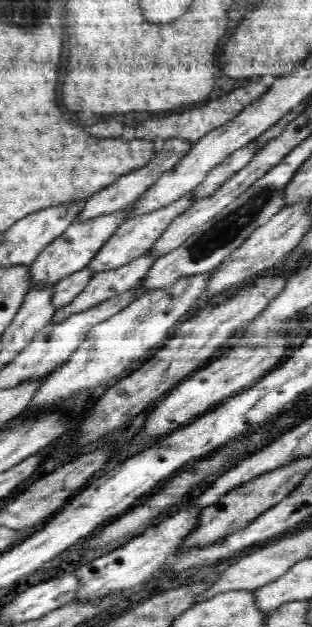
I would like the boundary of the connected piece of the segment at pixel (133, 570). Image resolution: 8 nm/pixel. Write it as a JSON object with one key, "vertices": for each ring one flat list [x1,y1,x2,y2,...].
{"vertices":[[189,504,185,510,177,512,175,516,165,518,153,528,147,527,147,530,139,536,135,536,131,542,127,542,121,548,115,548,113,552,107,552,95,560,89,560,75,571,79,579,79,588,75,594,75,601,100,601,103,597,109,595,118,595,124,590,136,587,147,578,153,576,156,570,163,566,168,560,173,550,183,544,197,528,197,522,201,517,201,510,193,504]]}

